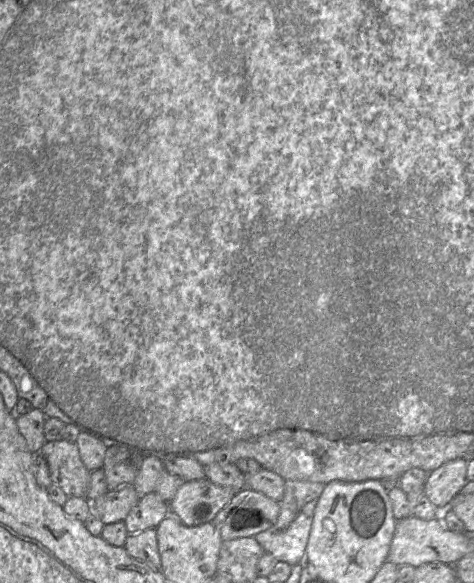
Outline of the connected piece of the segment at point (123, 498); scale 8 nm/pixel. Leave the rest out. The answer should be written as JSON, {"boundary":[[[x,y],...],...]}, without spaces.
{"boundary":[[[124,485],[105,494],[91,502],[93,513],[106,525],[124,522],[130,510],[139,501],[139,495],[132,485]]]}

